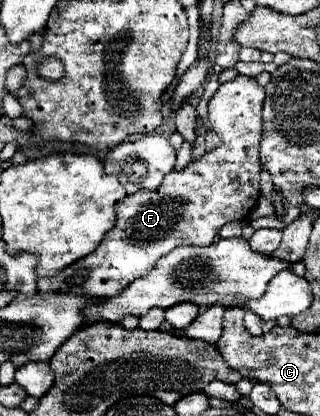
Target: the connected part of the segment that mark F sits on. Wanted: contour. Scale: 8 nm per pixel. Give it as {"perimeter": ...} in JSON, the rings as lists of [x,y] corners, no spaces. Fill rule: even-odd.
{"perimeter":[[[236,76],[234,80],[222,84],[216,94],[208,102],[208,122],[214,134],[222,140],[220,146],[208,150],[200,160],[192,160],[182,170],[172,170],[164,176],[162,184],[150,192],[136,192],[132,196],[124,196],[116,204],[116,224],[106,232],[104,240],[98,248],[86,256],[70,264],[66,270],[60,270],[56,276],[38,278],[38,292],[74,292],[74,294],[90,294],[90,296],[118,296],[130,280],[138,276],[146,276],[150,268],[154,268],[156,260],[166,256],[178,246],[194,244],[208,246],[214,242],[218,230],[232,220],[238,220],[252,210],[254,202],[260,198],[260,158],[258,146],[262,140],[262,106],[264,106],[266,90],[250,76]]]}

